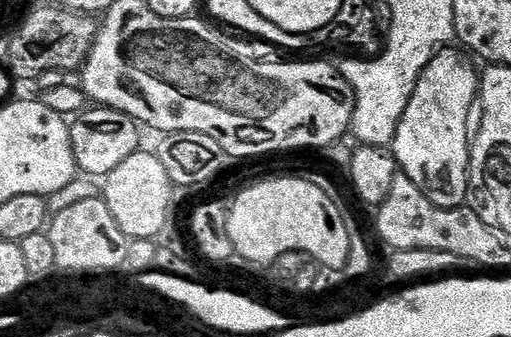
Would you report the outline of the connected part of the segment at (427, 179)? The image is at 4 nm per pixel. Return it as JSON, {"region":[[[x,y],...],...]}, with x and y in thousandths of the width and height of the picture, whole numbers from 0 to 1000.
{"region":[[[867,145],[855,151],[838,181],[838,193],[822,217],[814,240],[814,264],[798,300],[798,323],[791,323],[791,347],[783,347],[783,371],[775,383],[775,407],[767,445],[785,516],[802,528],[806,549],[845,596],[855,614],[900,614],[914,599],[912,552],[924,534],[920,504],[920,439],[924,433],[924,353],[920,326],[930,326],[932,297],[939,282],[939,223],[928,199],[902,163],[906,154]]]}

